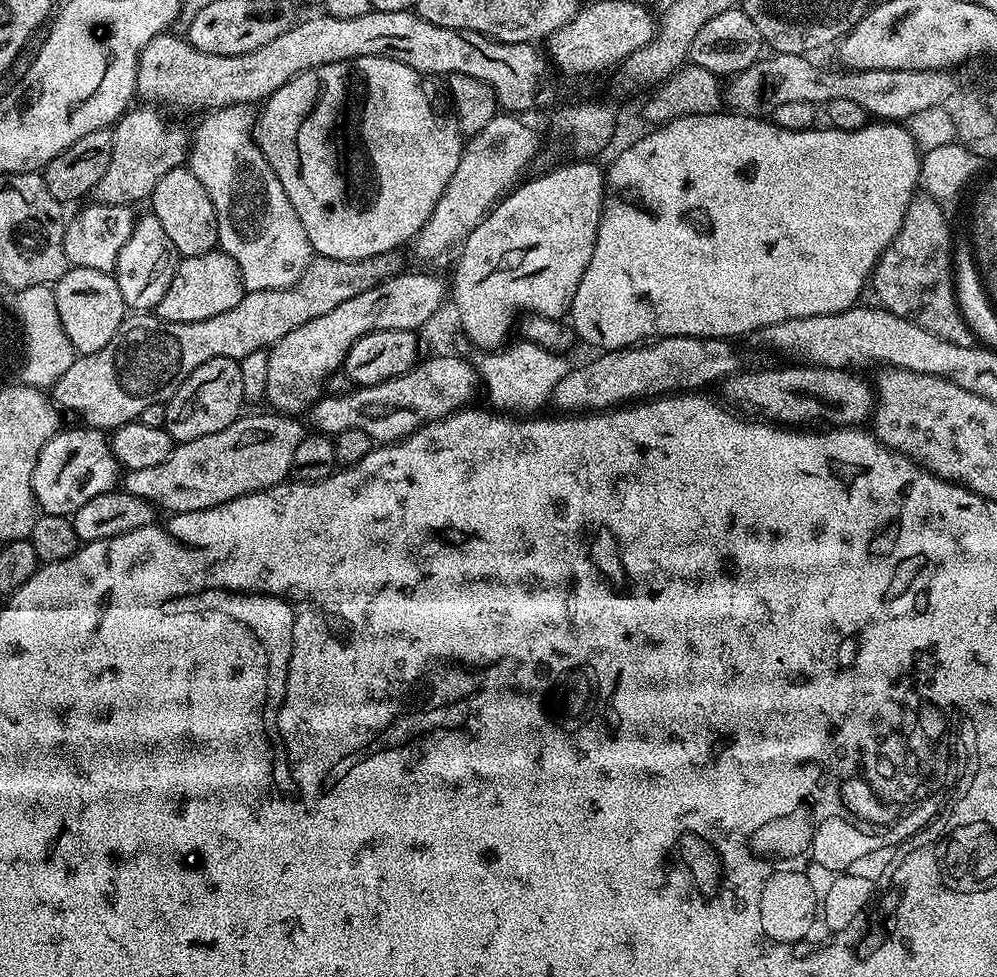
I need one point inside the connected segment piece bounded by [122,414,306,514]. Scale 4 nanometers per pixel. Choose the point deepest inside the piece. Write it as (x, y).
(255, 453)

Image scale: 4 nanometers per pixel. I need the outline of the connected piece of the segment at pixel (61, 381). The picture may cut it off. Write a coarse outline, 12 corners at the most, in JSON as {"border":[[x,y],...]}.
{"border":[[390,252],[316,256],[291,288],[245,291],[202,322],[125,315],[50,389],[89,428],[167,405],[210,358],[397,275]]}

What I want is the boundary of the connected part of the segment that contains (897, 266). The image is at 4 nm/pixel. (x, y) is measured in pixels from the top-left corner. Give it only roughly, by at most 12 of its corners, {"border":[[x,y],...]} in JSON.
{"border":[[913,196],[876,261],[879,307],[954,346],[976,335],[956,304],[954,235]]}

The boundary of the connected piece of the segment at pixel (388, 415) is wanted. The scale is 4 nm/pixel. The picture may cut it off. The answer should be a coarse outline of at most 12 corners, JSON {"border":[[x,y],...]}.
{"border":[[432,354],[406,374],[321,395],[315,431],[395,442],[471,401],[478,373]]}

